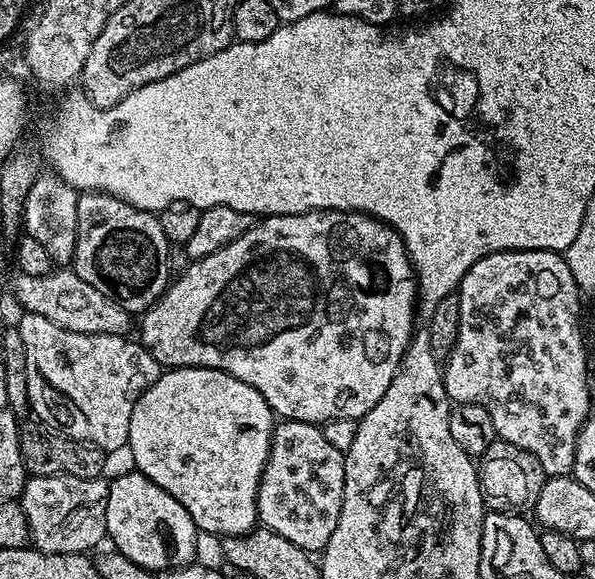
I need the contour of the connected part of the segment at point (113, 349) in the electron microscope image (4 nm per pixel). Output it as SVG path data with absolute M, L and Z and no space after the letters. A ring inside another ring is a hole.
M22 313L20 315L21 323L16 323L16 330L19 336L23 336L23 352L27 352L27 396L32 413L37 414L36 421L44 424L50 431L56 432L64 437L73 438L76 442L88 442L89 445L97 447L102 452L110 452L109 450L124 451L129 444L129 433L131 432L131 412L135 408L135 404L139 400L139 396L151 384L155 384L155 380L159 380L159 376L163 373L163 367L155 360L155 356L151 356L151 352L141 345L140 341L134 340L132 337L116 334L115 336L107 336L106 334L84 334L83 332L71 332L67 328L59 328L59 324L51 324L51 320L47 320L38 314Z

